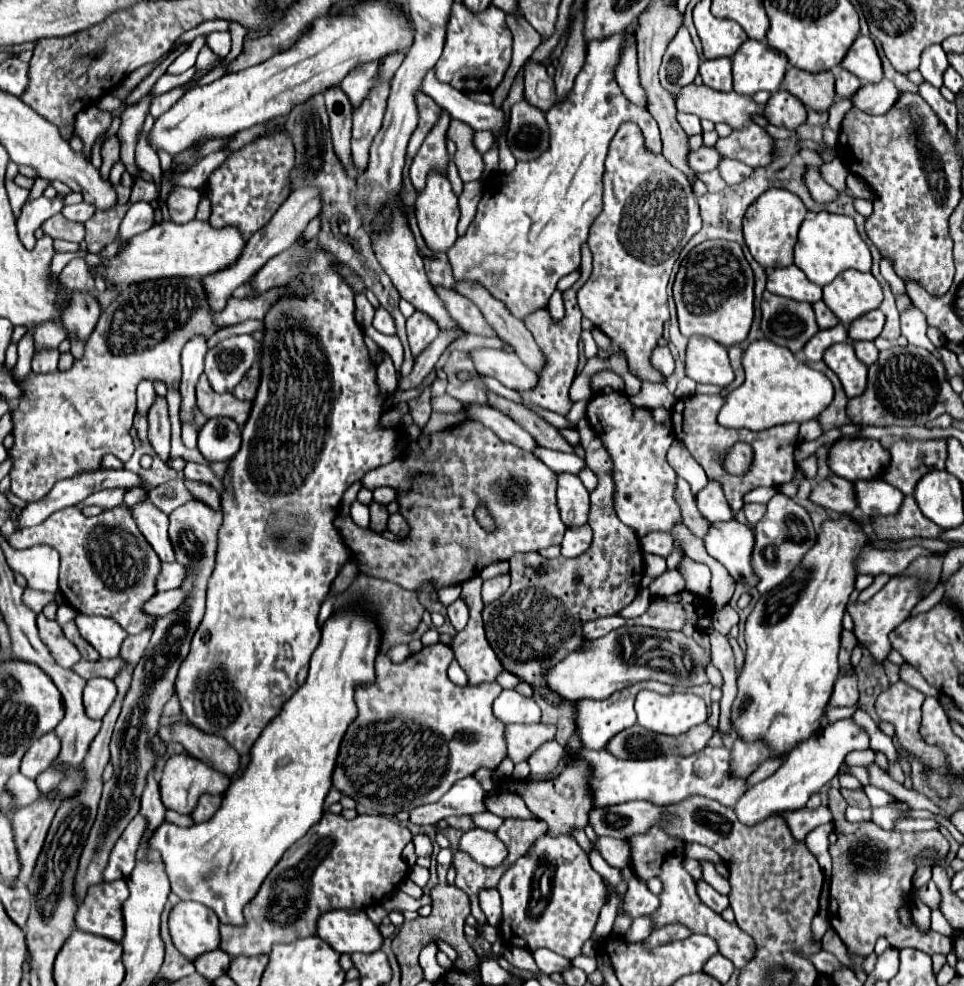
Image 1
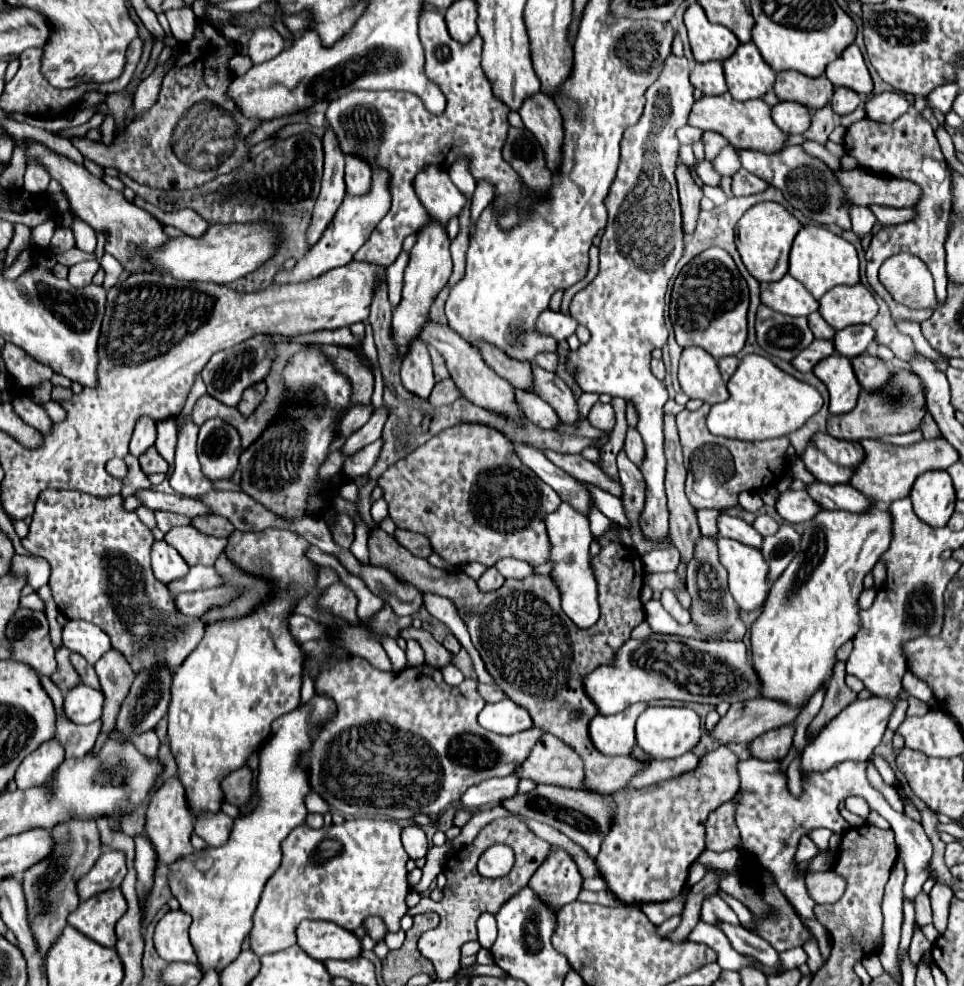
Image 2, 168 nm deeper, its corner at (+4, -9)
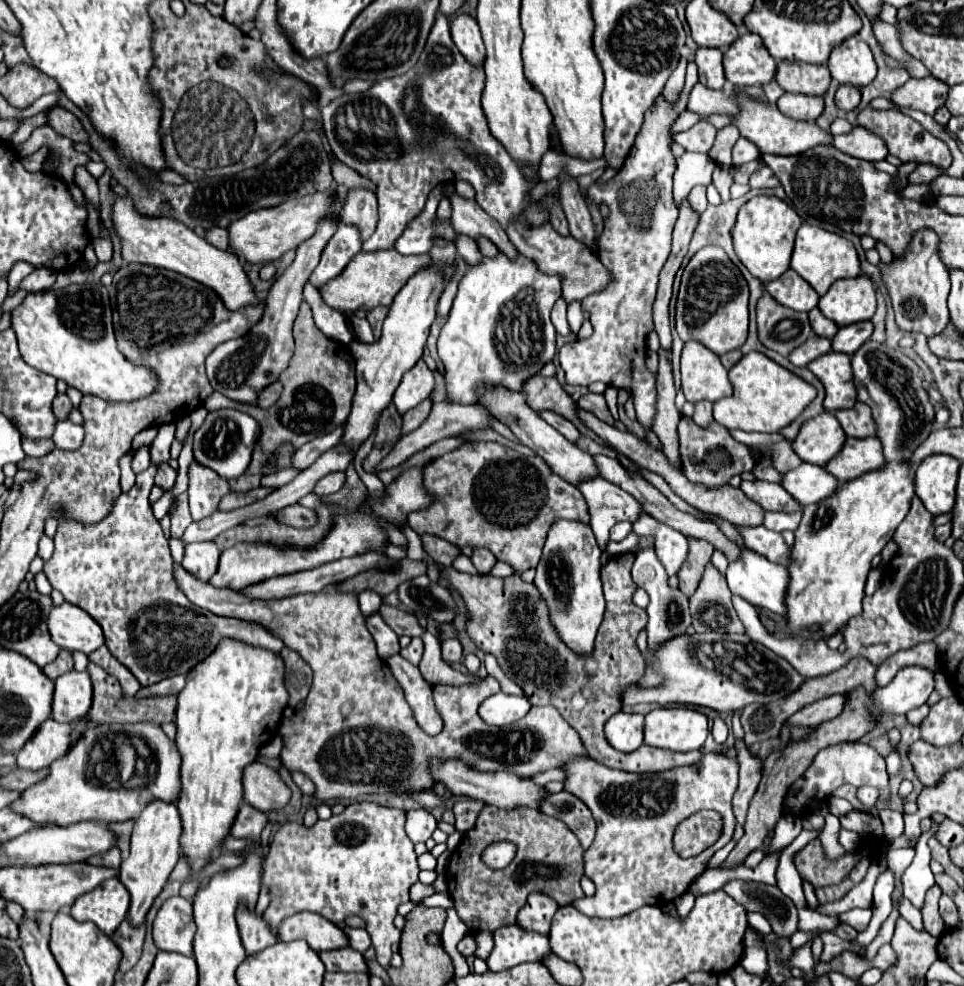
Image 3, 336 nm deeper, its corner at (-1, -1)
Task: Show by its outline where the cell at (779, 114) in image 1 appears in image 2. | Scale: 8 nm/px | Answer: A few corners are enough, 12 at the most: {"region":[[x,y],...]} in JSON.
{"region":[[778,103],[772,119],[782,131],[802,135],[810,127],[810,109]]}

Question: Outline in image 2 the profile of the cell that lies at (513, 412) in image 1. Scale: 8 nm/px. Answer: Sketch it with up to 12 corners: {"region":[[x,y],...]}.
{"region":[[544,455],[572,477],[622,497],[620,481],[582,455]]}

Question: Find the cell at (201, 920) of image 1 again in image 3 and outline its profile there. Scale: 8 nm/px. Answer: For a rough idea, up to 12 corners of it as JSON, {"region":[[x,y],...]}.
{"region":[[163,903],[153,923],[161,951],[193,955],[193,905]]}

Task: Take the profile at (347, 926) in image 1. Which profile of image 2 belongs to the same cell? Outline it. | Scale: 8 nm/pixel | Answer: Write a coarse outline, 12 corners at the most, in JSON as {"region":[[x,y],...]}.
{"region":[[304,921],[298,945],[316,961],[356,959],[360,939],[334,923]]}

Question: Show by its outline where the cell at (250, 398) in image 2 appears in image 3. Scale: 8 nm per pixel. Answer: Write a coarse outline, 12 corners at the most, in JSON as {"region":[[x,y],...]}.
{"region":[[275,381],[261,391],[257,405],[267,409],[279,399],[281,383]]}

